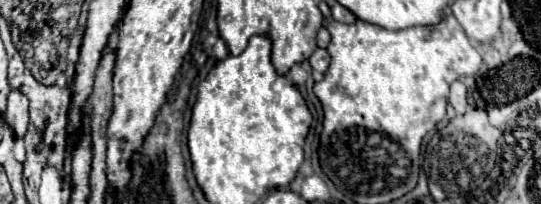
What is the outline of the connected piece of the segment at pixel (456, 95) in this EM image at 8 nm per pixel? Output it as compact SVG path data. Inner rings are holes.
M454 81L454 83L450 85L450 97L448 97L448 101L450 101L450 105L452 105L458 113L464 111L464 107L466 107L468 103L466 103L466 87L464 87L462 81Z

